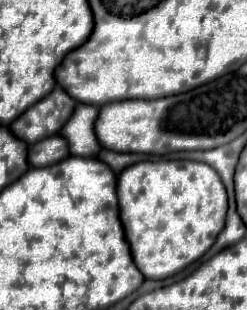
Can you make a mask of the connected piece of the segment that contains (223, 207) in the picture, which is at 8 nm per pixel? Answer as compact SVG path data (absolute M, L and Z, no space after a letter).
M192 160L138 162L118 176L120 218L138 270L146 278L166 278L198 260L226 224L228 194L218 172Z

